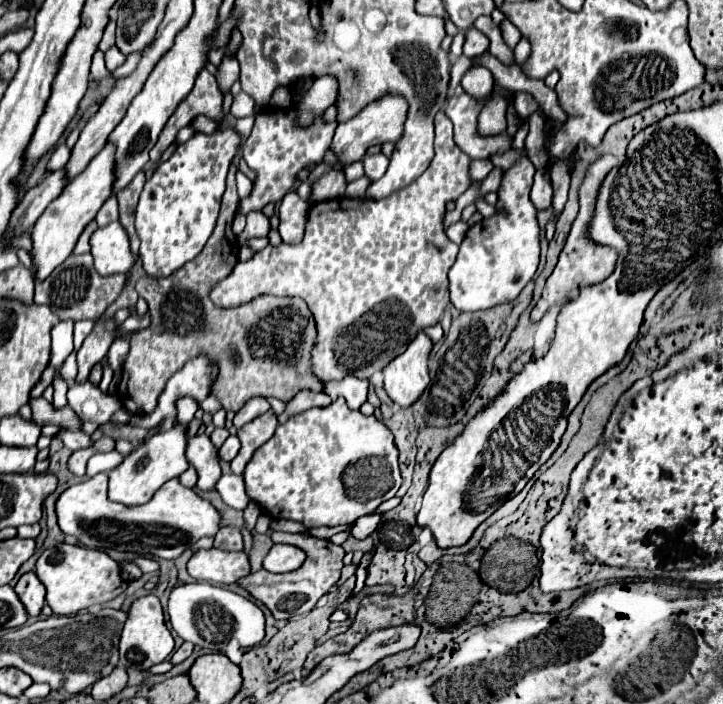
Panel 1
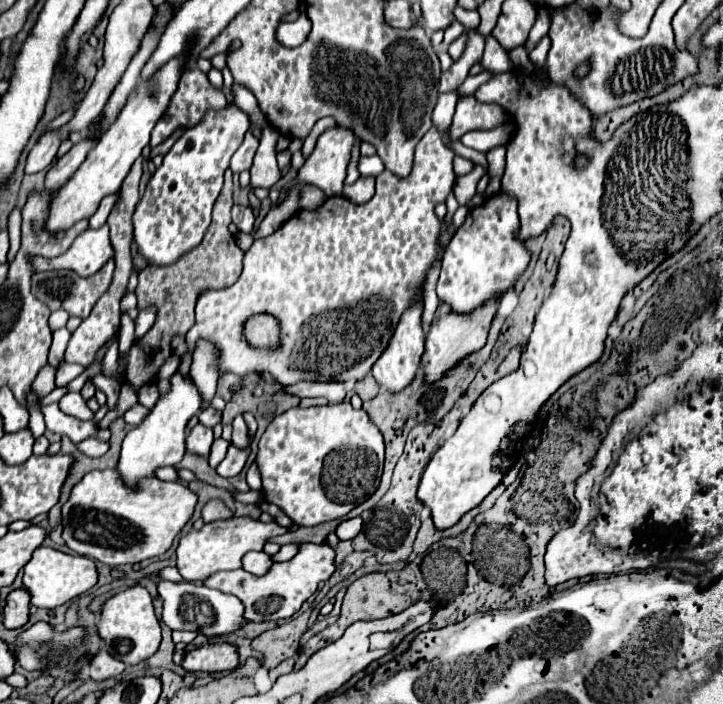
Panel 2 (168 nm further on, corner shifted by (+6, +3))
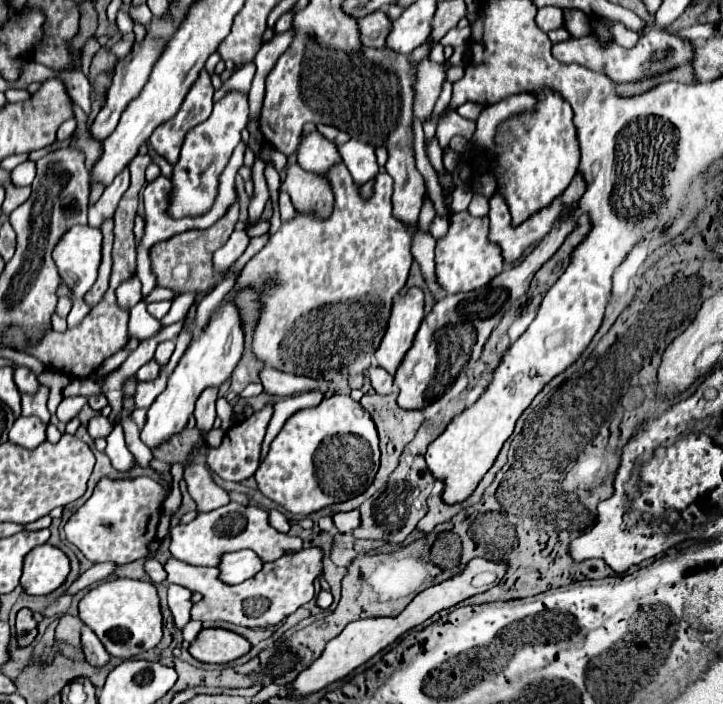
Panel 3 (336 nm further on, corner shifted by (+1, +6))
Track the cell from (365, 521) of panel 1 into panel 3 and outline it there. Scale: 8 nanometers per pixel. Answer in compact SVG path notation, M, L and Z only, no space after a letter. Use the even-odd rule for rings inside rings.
M350 510L350 512L336 512L332 516L334 526L338 528L338 532L352 532L358 522L360 522L360 512L358 510Z

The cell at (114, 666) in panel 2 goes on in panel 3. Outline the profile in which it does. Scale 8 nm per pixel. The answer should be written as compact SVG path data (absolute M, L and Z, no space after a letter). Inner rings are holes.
M88 626L82 628L80 642L82 642L82 650L84 650L84 656L86 656L88 664L92 664L92 666L104 666L110 660L110 654L106 654L102 642L98 642L96 634Z

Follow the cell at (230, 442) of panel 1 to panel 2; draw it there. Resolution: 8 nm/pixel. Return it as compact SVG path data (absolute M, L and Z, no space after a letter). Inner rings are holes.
M219 437L219 439L215 439L213 441L213 447L211 447L211 455L209 455L209 465L211 467L217 467L223 459L225 459L225 453L227 453L227 449L229 449L229 441L225 441L223 437Z

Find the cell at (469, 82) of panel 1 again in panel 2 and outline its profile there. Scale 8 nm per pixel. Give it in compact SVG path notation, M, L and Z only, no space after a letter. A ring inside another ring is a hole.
M459 95L451 125L451 139L457 140L471 129L495 129L511 123L511 115L499 105L479 103L473 95Z

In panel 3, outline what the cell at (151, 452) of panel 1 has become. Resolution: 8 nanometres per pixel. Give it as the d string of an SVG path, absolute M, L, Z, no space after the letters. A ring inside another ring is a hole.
M228 300L228 302L220 304L216 308L216 312L212 314L210 322L200 332L194 334L194 338L192 338L190 346L186 348L184 356L180 358L178 366L168 376L166 390L154 400L154 404L148 410L148 420L140 432L142 442L146 446L154 448L154 446L166 442L172 434L180 432L186 426L188 418L192 416L194 402L196 402L198 394L206 386L220 386L224 380L228 380L232 370L240 362L242 352L244 352L244 328L242 328L240 310L236 308L236 304L232 300Z

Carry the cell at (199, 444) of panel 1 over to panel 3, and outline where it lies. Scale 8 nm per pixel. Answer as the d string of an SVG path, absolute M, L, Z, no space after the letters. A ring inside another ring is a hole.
M206 388L198 400L196 400L196 408L194 408L194 416L196 416L196 426L204 432L208 432L214 424L216 418L216 398L218 398L218 388Z

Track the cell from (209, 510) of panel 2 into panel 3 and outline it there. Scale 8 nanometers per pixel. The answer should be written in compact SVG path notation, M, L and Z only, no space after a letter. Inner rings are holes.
M204 464L186 466L184 482L186 482L188 494L192 496L192 500L198 506L198 512L212 512L230 502L228 492L214 484L214 480Z

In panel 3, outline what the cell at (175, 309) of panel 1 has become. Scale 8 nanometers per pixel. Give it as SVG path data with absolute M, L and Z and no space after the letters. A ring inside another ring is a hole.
M234 204L226 216L222 216L214 226L206 228L206 230L190 230L184 234L178 234L166 242L160 242L158 246L154 246L154 250L150 252L152 258L152 266L154 266L154 274L158 276L158 286L166 286L176 290L178 294L182 292L200 292L196 302L200 302L208 290L208 286L214 286L216 278L212 274L212 254L226 244L226 240L230 238L234 224L238 220L238 204ZM174 270L186 270L184 278L176 278Z

